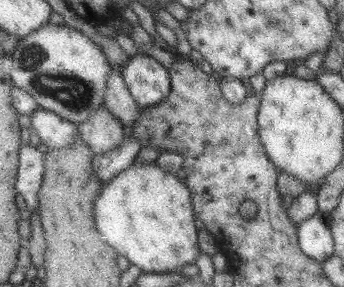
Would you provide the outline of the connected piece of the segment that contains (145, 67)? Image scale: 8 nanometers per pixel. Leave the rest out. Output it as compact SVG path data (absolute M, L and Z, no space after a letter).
M136 54L121 70L130 96L140 109L165 100L169 93L168 70L152 57Z

